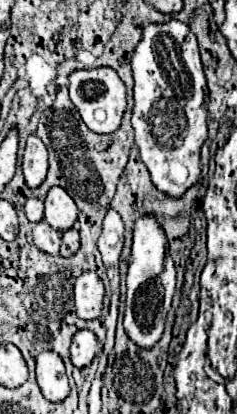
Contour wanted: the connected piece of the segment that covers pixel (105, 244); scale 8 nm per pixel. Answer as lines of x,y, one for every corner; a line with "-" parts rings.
110,207
108,213
106,213
106,219
104,219
102,235
98,239
98,249
102,253
102,261
104,261
104,267
108,271
108,279
110,279
112,291
114,291
112,311
118,309
118,295
120,295
120,291
118,291
118,285
120,285
120,279
118,279
118,257
120,257
122,245
124,245
124,223
122,223
122,217

